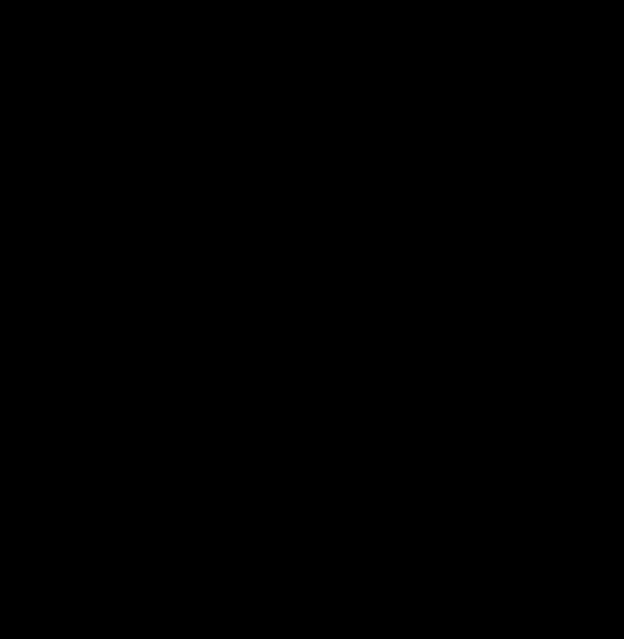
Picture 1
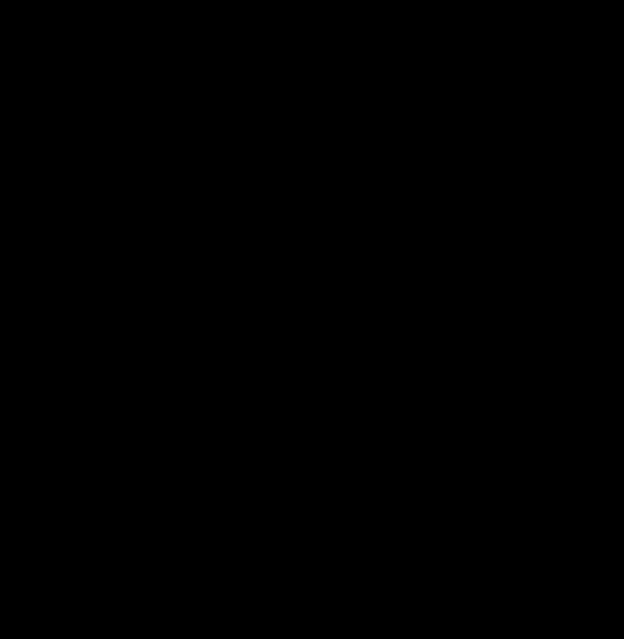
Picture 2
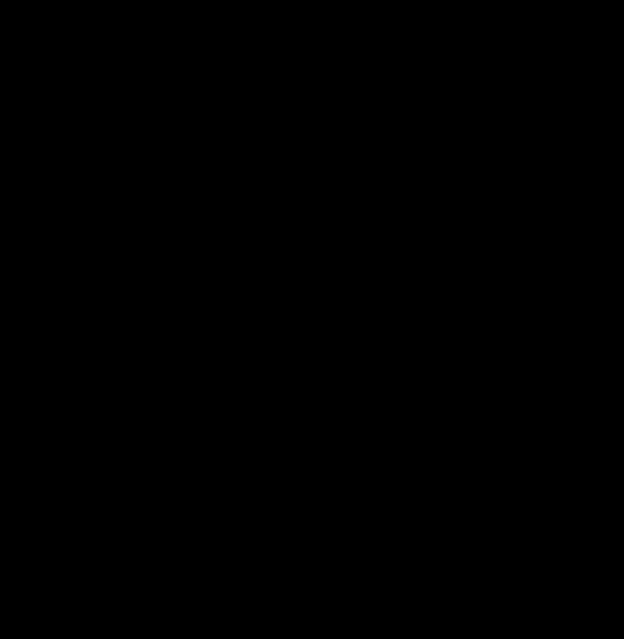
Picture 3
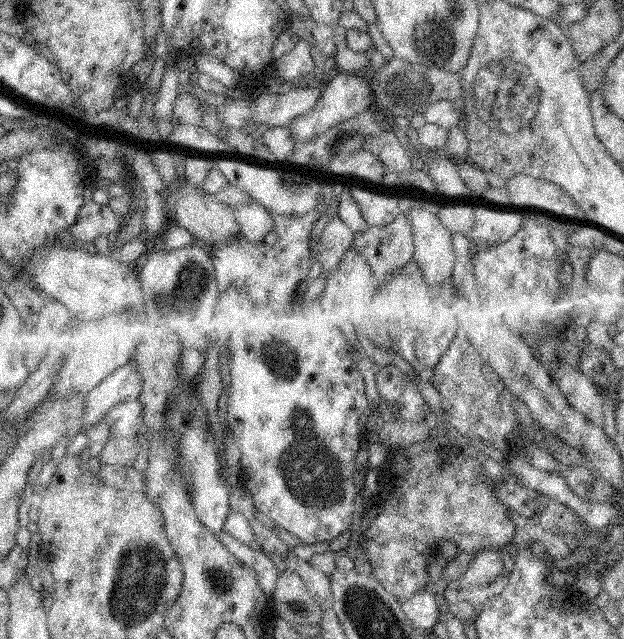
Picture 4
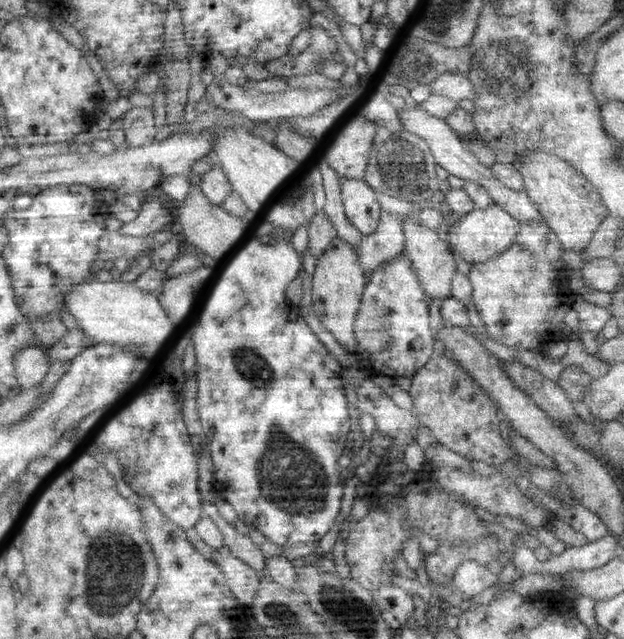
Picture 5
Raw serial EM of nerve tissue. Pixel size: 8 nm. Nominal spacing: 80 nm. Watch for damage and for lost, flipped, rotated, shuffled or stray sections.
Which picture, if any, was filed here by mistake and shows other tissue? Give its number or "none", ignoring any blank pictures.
none

